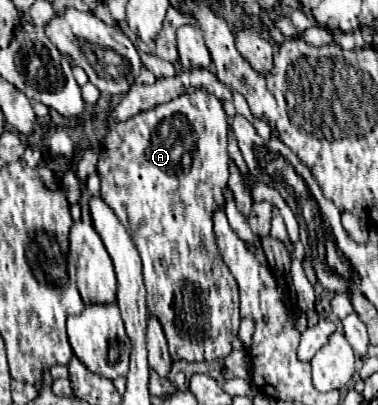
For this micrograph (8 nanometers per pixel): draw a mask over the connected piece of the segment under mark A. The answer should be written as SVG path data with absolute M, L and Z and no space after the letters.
M201 88L171 100L169 106L155 106L127 122L113 124L101 142L97 162L101 196L125 226L143 260L147 308L149 314L161 322L173 360L209 362L225 358L239 330L239 286L219 256L211 220L215 208L225 204L223 190L229 178L227 130L227 114L221 100Z

